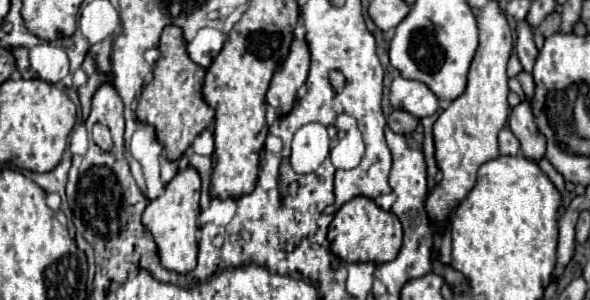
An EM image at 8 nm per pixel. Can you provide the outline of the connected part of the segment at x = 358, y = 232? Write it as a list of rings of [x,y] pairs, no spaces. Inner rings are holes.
[[[354,197],[346,205],[342,205],[330,227],[328,227],[328,241],[334,255],[338,255],[346,263],[386,263],[396,259],[400,245],[402,245],[402,225],[398,217],[390,211],[380,209],[368,197]]]

